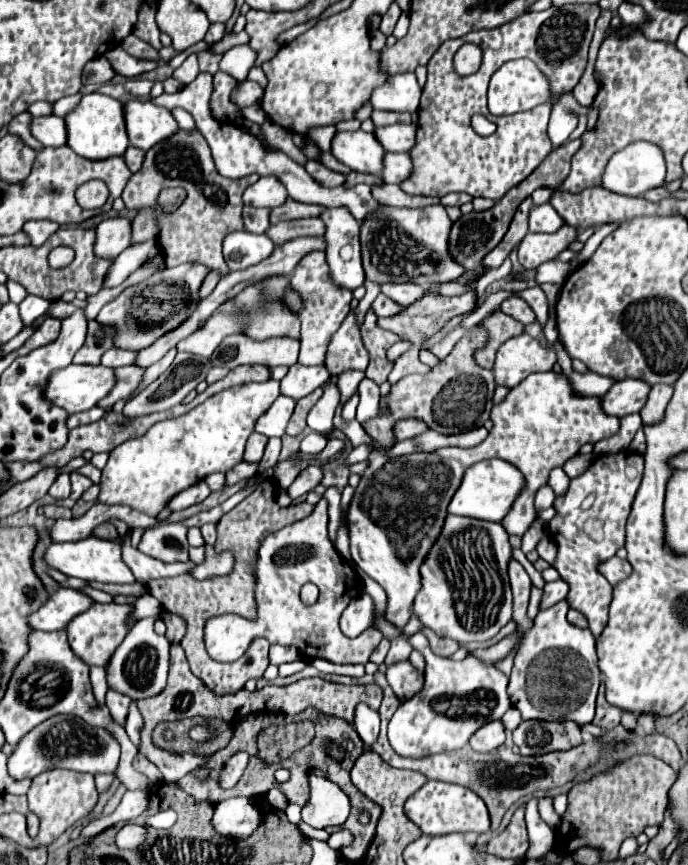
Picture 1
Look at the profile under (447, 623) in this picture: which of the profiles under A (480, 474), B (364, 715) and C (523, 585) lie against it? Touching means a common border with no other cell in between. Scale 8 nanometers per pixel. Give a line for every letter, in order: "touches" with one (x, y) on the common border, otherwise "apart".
A: touches (475, 517)
B: apart
C: touches (510, 587)

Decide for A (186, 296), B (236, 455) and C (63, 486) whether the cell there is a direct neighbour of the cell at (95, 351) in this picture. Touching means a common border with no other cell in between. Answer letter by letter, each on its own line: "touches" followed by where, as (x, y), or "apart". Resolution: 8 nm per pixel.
A: touches (114, 338)
B: apart
C: apart

